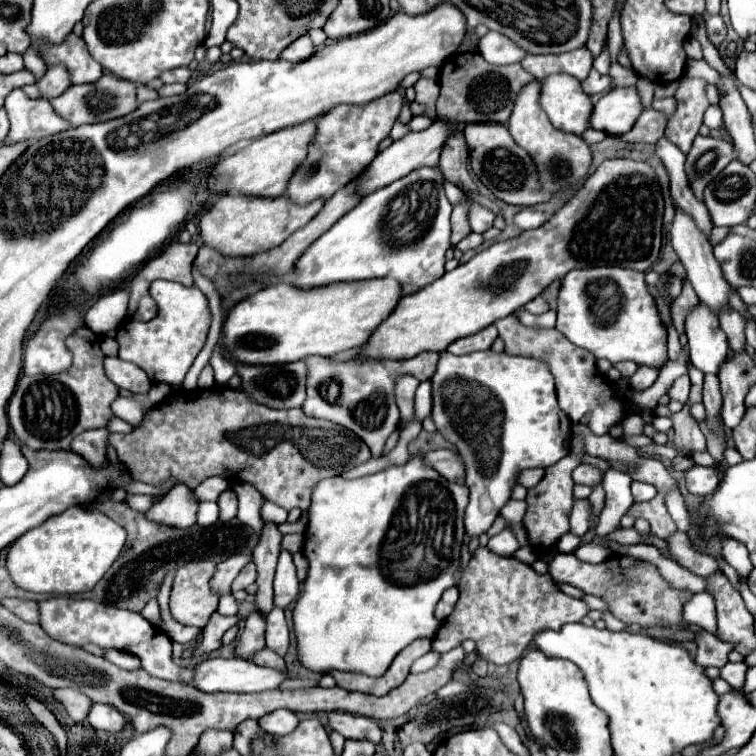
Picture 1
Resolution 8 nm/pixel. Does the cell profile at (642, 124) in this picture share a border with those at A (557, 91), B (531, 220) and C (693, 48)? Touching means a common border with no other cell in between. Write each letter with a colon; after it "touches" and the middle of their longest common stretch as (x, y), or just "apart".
A: apart
B: apart
C: apart

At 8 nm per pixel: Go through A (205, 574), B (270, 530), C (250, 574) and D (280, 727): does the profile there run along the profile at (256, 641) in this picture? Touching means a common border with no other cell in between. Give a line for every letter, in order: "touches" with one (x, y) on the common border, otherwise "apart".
A: apart
B: touches (260, 611)
C: apart
D: apart

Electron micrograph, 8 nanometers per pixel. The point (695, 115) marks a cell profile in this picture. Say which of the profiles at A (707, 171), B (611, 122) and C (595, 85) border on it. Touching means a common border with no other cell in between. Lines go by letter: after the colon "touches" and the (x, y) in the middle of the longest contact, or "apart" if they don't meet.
A: touches (692, 144)
B: apart
C: apart

